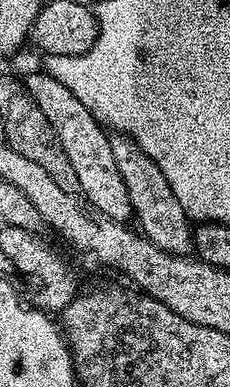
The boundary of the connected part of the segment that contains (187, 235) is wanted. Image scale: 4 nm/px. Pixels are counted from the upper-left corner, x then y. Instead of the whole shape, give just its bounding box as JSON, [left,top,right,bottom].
[110,133,193,257]

